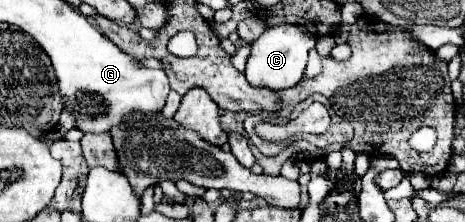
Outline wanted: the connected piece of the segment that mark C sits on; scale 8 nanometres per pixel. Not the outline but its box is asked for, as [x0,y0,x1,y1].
[245,24,317,90]

